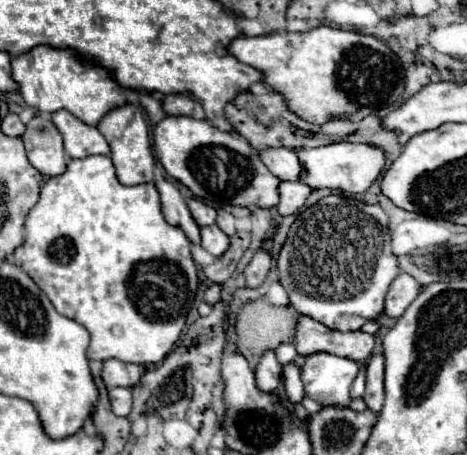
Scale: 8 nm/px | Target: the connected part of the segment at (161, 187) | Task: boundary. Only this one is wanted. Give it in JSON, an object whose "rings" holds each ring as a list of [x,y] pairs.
{"rings":[[[160,179],[154,183],[158,193],[160,193],[160,203],[162,203],[162,213],[166,217],[166,221],[174,227],[180,227],[186,237],[192,243],[200,243],[200,227],[196,225],[196,221],[192,219],[184,197],[180,195],[180,191],[176,189],[176,185],[172,185],[166,179]]]}

